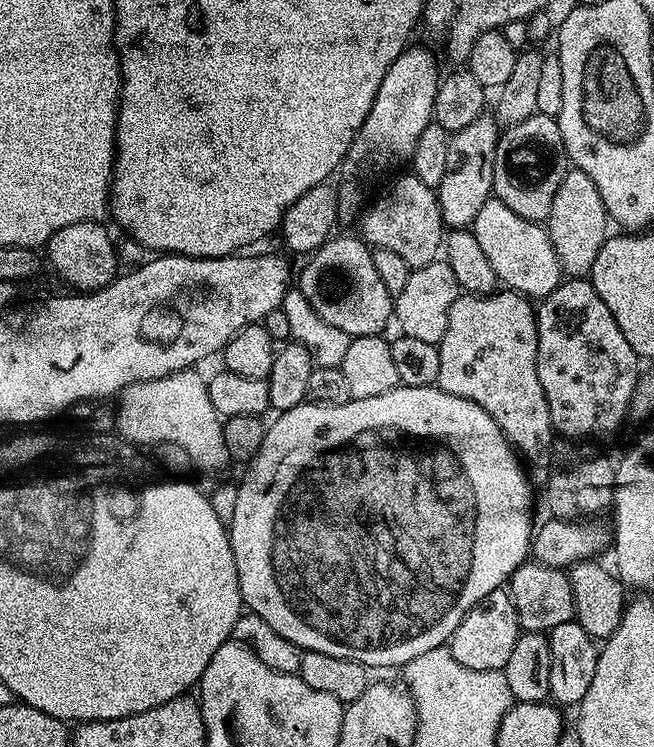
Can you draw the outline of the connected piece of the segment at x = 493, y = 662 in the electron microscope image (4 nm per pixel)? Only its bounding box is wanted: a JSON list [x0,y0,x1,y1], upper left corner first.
[450,587,521,670]

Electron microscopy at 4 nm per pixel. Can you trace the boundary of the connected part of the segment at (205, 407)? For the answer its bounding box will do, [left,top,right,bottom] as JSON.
[114,370,230,476]

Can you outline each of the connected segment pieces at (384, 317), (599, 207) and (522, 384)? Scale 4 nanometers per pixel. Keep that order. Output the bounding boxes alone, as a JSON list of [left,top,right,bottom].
[[298,235,394,337],[546,167,610,278],[436,290,554,481]]

